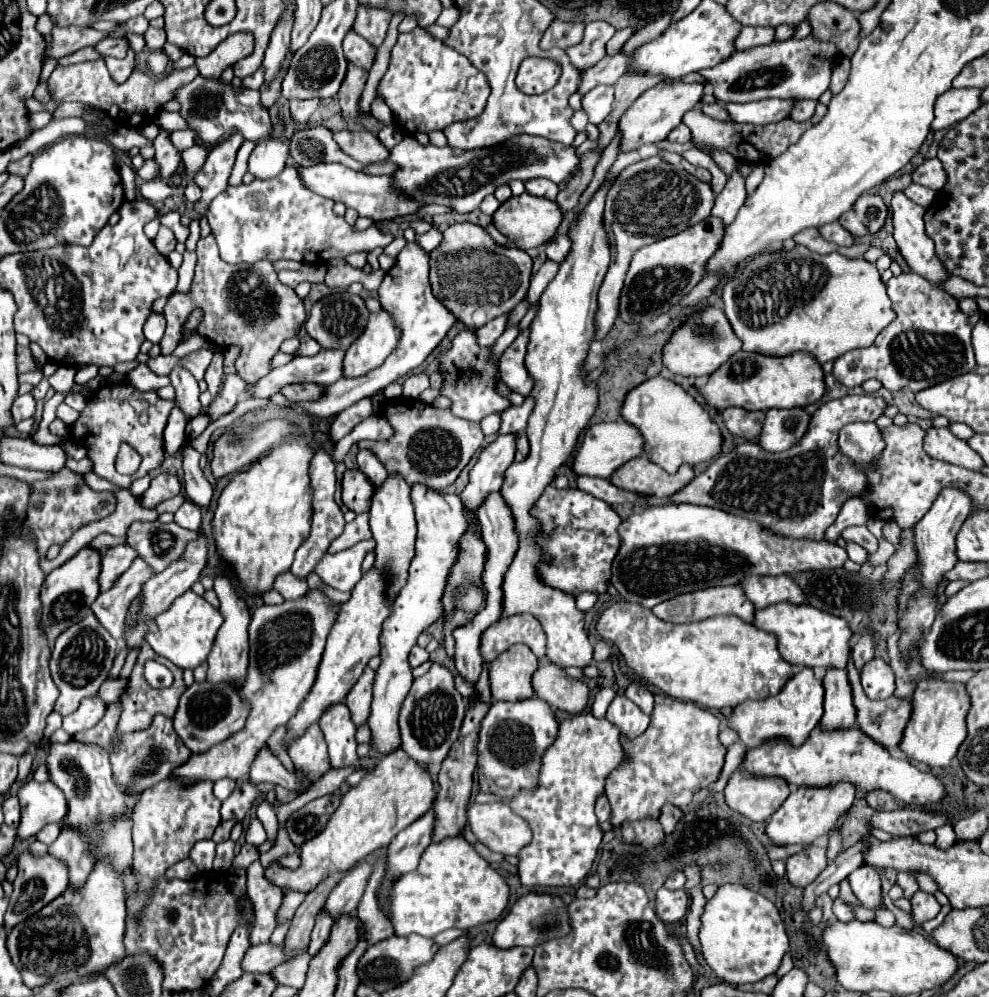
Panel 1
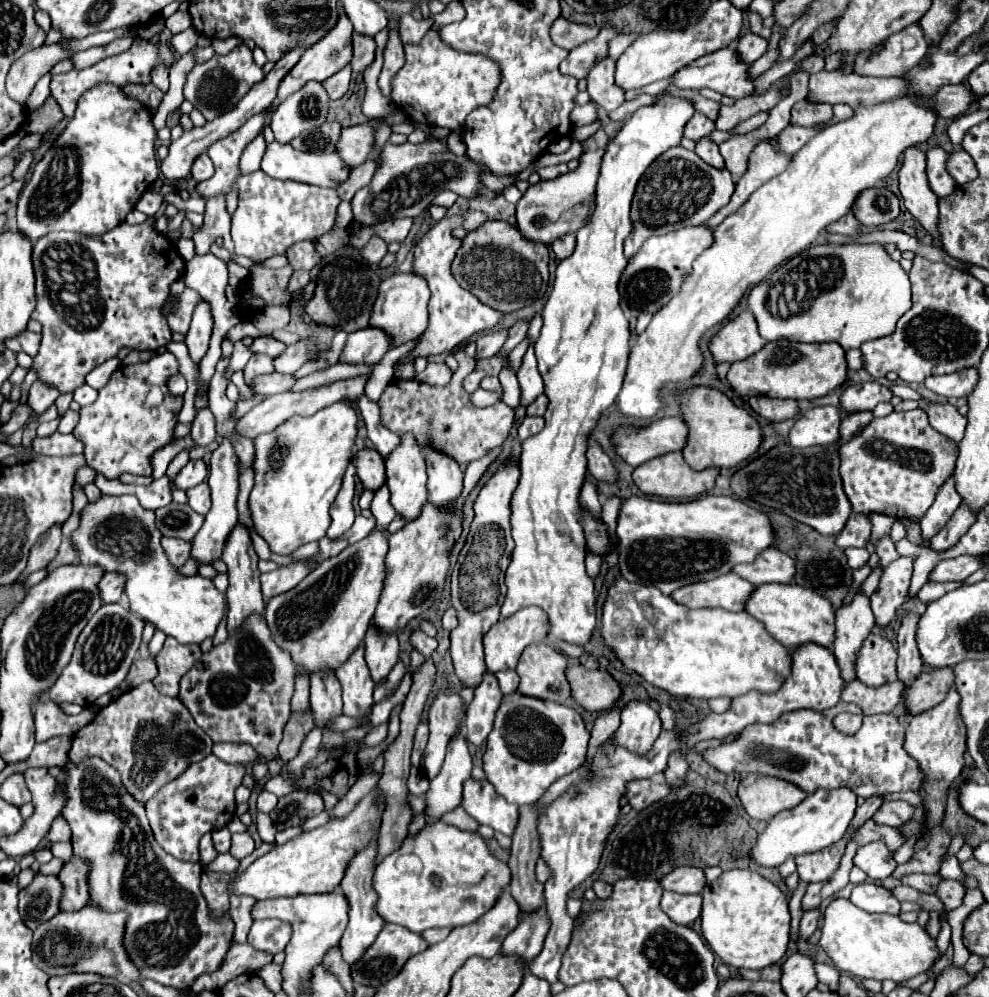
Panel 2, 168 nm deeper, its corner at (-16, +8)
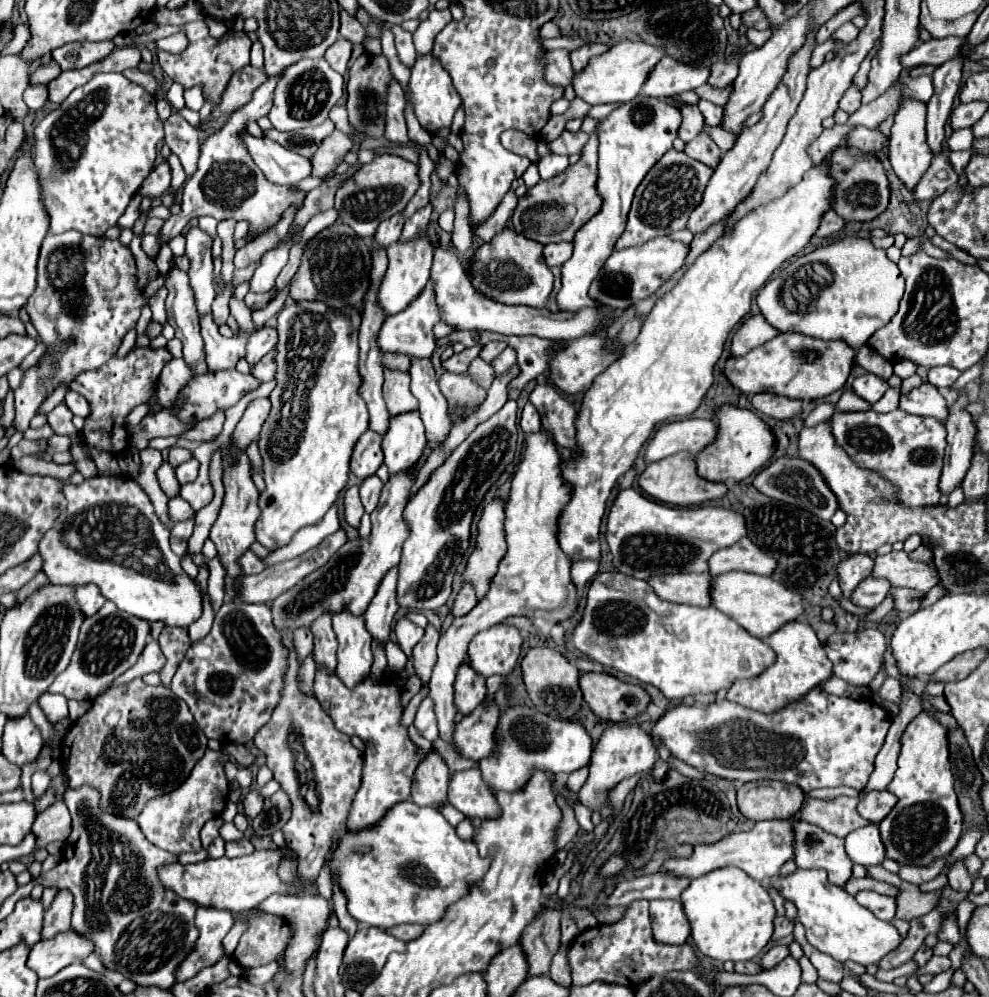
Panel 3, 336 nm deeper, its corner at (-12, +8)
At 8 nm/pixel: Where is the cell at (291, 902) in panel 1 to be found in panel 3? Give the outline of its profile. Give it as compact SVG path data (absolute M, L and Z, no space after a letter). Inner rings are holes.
M256 914L248 922L248 930L242 934L236 948L236 962L244 968L256 968L268 964L284 952L290 940L290 928L284 920L272 914Z

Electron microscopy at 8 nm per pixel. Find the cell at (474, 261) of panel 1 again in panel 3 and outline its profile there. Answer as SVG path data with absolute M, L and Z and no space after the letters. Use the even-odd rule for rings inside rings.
M510 226L474 250L468 274L482 296L500 304L524 304L532 308L542 308L546 304L554 282L554 276L542 258L542 244L524 238Z

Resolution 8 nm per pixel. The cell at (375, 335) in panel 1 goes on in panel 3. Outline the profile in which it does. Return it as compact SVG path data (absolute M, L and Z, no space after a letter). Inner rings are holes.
M428 236L418 238L418 240L412 238L404 244L394 242L388 248L388 260L390 260L390 264L388 264L388 270L386 270L386 274L382 278L382 284L378 288L376 304L386 316L392 316L392 314L398 314L398 312L406 310L428 284L430 264L432 264L432 246L428 242Z

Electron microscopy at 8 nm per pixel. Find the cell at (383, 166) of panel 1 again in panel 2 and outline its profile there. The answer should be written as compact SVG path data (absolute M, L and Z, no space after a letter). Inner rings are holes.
M368 160L356 168L350 170L350 176L336 186L336 192L340 194L342 200L350 200L362 186L366 186L370 182L370 178L374 176L374 170L376 170L376 162L374 160Z

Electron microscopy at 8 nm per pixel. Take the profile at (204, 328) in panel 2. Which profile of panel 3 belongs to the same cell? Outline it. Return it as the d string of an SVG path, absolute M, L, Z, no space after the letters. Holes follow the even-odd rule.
M198 226L190 228L186 234L186 256L190 260L190 268L188 268L188 278L190 278L190 288L194 290L194 300L196 300L196 308L198 308L198 316L206 316L210 314L210 306L212 300L216 296L216 288L214 288L214 266L212 266L212 242L214 238L200 230Z

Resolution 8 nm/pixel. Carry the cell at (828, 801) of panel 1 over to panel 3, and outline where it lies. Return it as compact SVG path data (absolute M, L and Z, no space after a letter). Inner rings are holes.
M794 814L792 818L786 820L764 820L756 822L756 826L750 832L736 832L726 838L722 838L716 844L704 844L696 846L692 858L670 858L664 862L662 870L664 872L674 872L676 876L690 876L696 878L700 874L708 874L716 868L726 868L726 866L736 866L744 870L748 876L754 880L762 880L764 876L776 876L778 870L782 868L784 862L794 858L794 822L800 820L800 814Z

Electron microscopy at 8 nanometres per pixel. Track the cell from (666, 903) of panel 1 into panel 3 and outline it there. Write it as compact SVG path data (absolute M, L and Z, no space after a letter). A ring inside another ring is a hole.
M652 900L650 902L654 938L668 944L682 944L690 936L690 924L680 900Z

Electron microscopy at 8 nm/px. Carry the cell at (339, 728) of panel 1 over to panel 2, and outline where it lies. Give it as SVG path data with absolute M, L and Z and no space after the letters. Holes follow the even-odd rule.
M360 644L350 658L338 666L336 678L342 684L342 698L344 698L344 714L346 716L366 716L364 724L368 724L368 716L372 710L372 692L374 682L364 662L364 644Z

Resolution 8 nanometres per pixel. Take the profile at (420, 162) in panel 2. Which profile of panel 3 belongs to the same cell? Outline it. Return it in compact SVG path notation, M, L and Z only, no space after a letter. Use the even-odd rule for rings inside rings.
M380 154L372 162L364 164L354 174L354 178L340 186L340 190L336 192L334 208L338 210L340 220L348 224L356 234L360 234L362 238L372 238L376 226L382 220L388 220L406 208L420 184L422 182L418 176L418 164L404 160L396 154Z

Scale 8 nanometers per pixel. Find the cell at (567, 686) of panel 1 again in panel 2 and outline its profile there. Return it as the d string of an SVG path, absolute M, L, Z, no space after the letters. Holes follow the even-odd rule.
M582 664L568 666L572 698L588 712L606 712L622 696L620 682L602 670L586 670Z

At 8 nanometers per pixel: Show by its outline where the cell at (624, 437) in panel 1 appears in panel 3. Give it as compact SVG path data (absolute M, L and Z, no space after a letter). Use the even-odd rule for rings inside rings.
M688 418L662 424L656 430L654 438L648 442L648 448L644 450L644 460L656 462L682 450L698 454L704 446L712 442L714 434L716 434L716 424L712 420Z

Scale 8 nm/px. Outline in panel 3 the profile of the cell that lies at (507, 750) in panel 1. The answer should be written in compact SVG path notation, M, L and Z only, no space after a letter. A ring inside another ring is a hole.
M508 706L500 714L496 740L500 742L498 748L488 758L480 760L482 780L492 792L518 792L522 790L528 780L532 778L532 770L540 770L544 774L570 774L590 762L592 740L586 728L578 722L554 720L534 706Z

